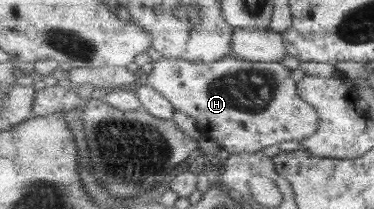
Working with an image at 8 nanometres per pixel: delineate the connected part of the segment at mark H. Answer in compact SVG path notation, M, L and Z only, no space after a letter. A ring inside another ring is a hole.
M234 55L213 64L162 58L154 63L154 69L143 82L165 95L178 111L194 118L202 134L218 141L231 154L262 152L284 141L301 142L321 128L321 113L301 96L299 82L292 79L292 70L282 62L248 61Z

